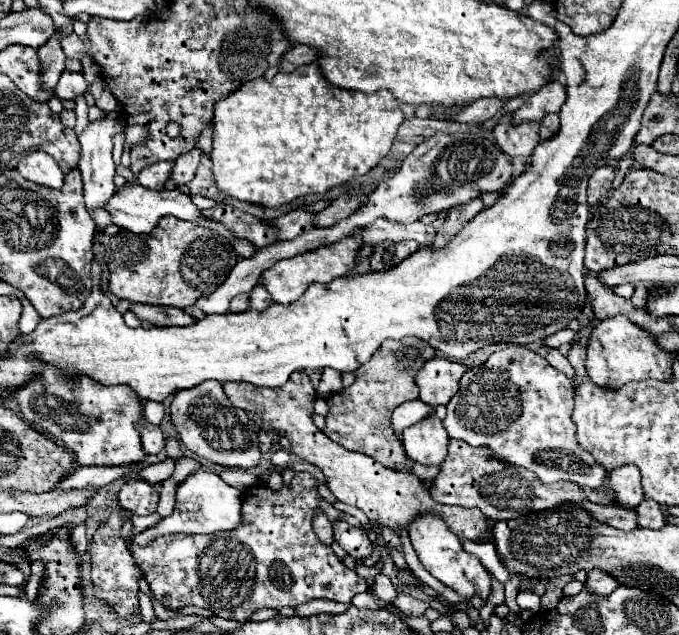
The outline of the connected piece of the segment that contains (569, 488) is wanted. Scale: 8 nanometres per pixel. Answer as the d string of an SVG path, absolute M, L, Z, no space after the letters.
M450 440L448 444L448 456L442 464L440 474L434 480L434 486L430 488L430 496L448 506L462 506L462 508L478 508L482 514L492 520L510 520L520 518L528 512L540 512L540 510L552 510L562 504L576 504L584 508L594 520L604 522L618 530L634 530L636 524L636 512L624 510L616 506L600 506L592 504L580 486L572 482L556 482L556 484L544 484L538 480L538 476L526 468L518 468L512 464L506 464L502 460L492 458L488 448L472 448L460 440Z

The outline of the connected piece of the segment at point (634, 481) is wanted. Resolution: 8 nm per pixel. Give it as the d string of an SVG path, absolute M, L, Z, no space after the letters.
M632 464L620 466L610 472L608 486L620 504L636 508L644 500L644 488L640 482L640 470Z

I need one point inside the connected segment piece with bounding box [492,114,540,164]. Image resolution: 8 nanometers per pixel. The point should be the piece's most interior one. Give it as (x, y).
(519, 142)

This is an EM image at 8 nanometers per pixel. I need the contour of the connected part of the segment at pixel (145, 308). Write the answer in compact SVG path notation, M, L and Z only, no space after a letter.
M130 304L128 310L134 312L142 322L150 322L154 326L188 326L196 322L192 316L184 314L178 308L152 308L148 304Z

